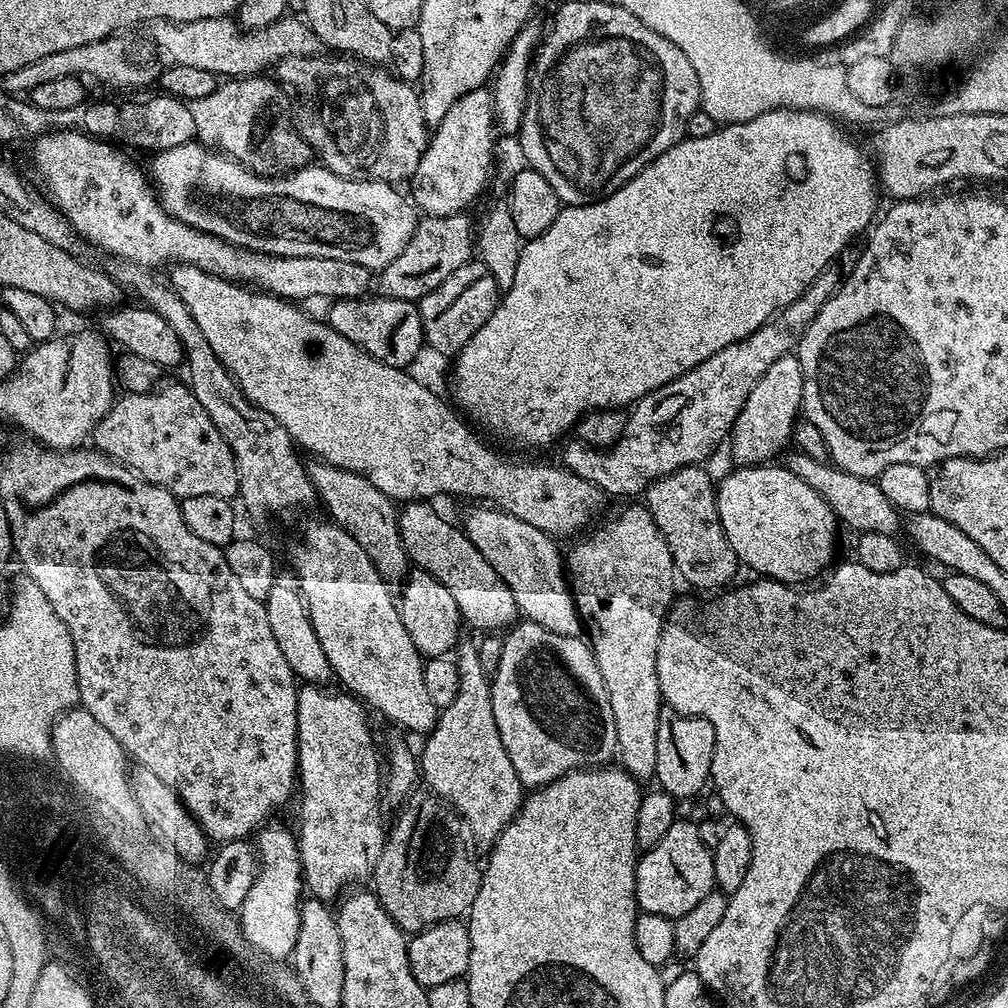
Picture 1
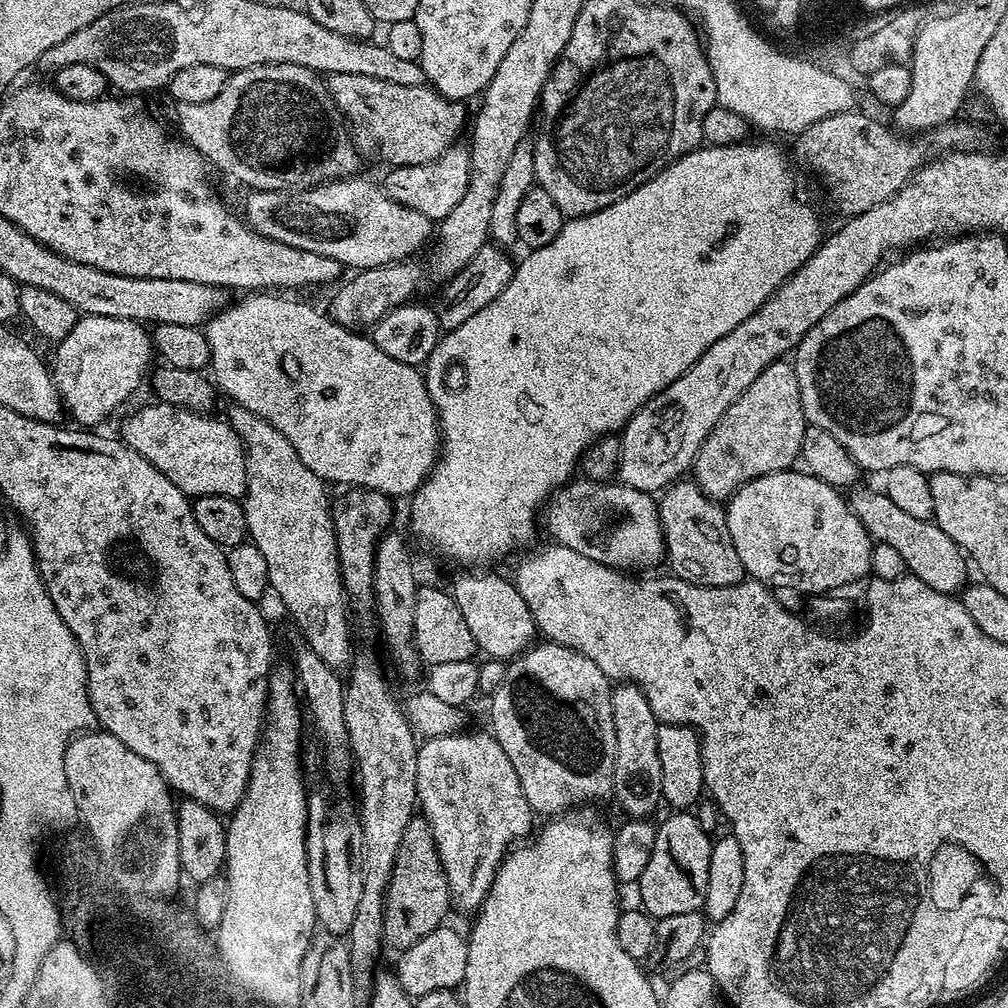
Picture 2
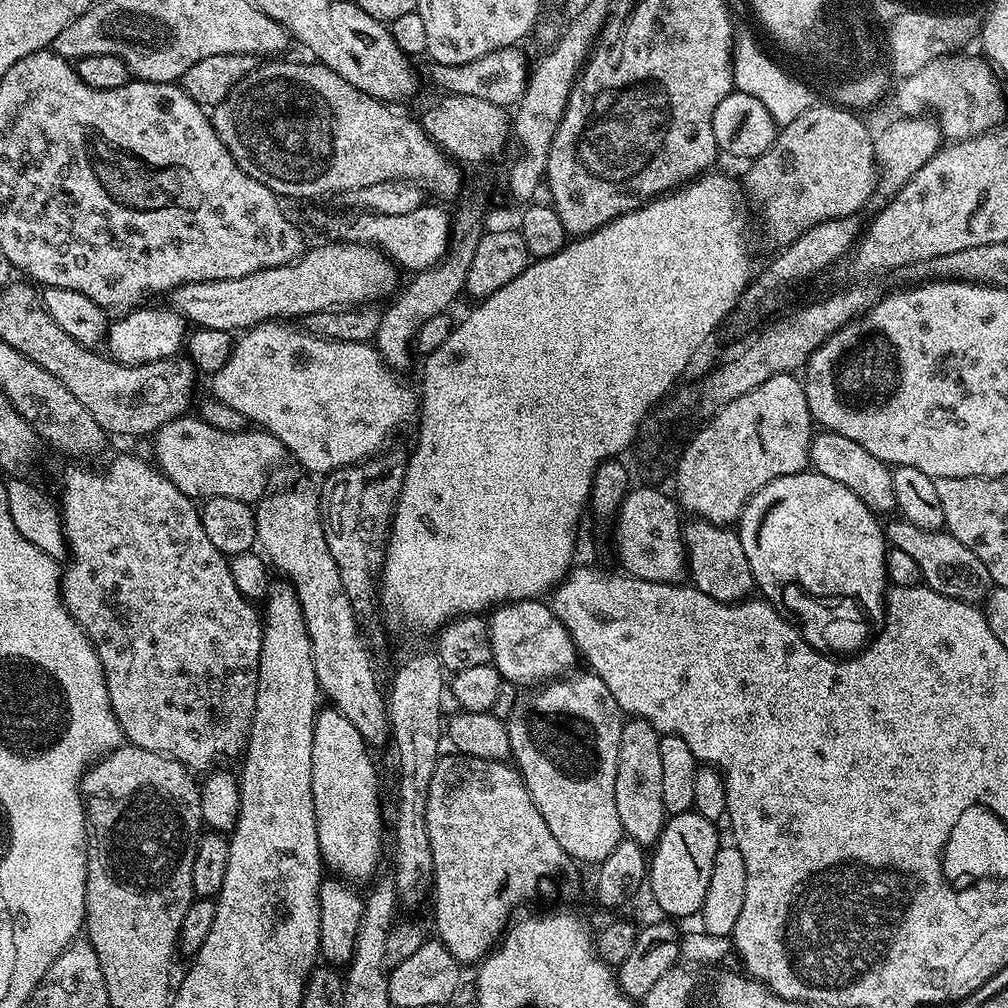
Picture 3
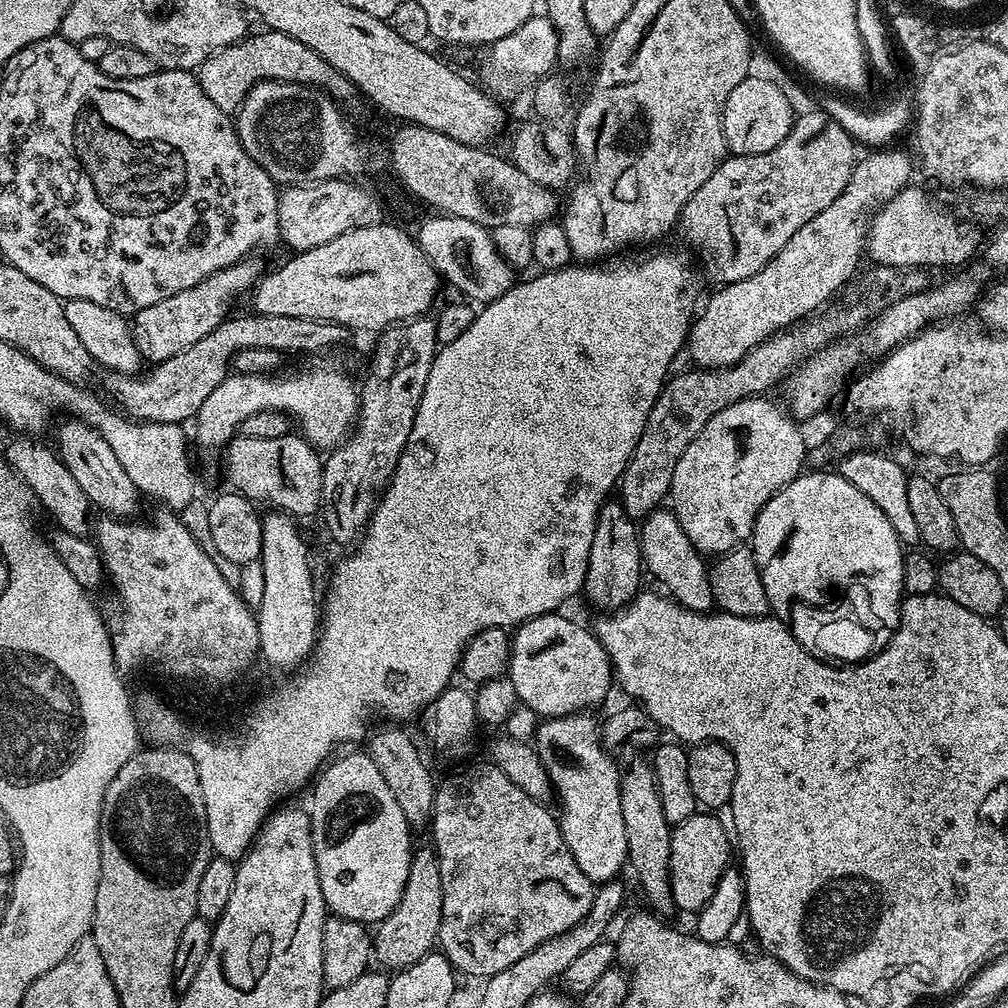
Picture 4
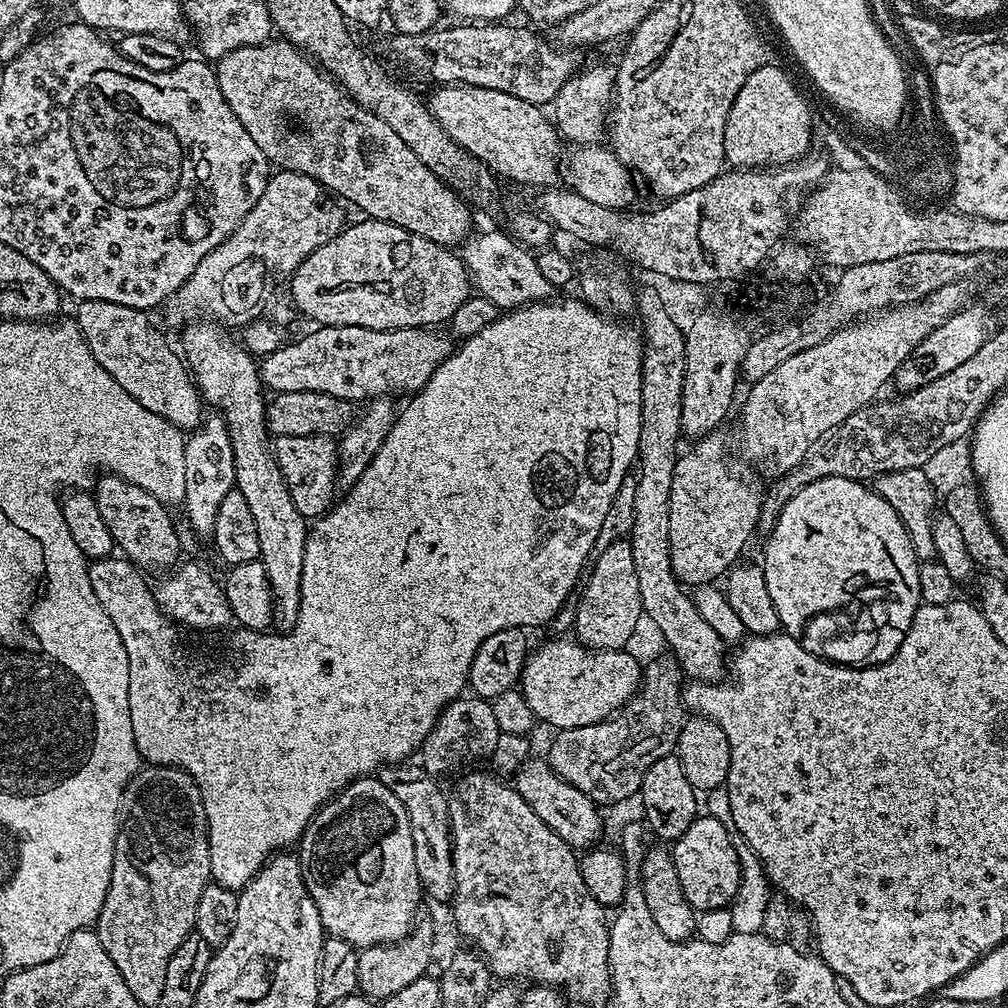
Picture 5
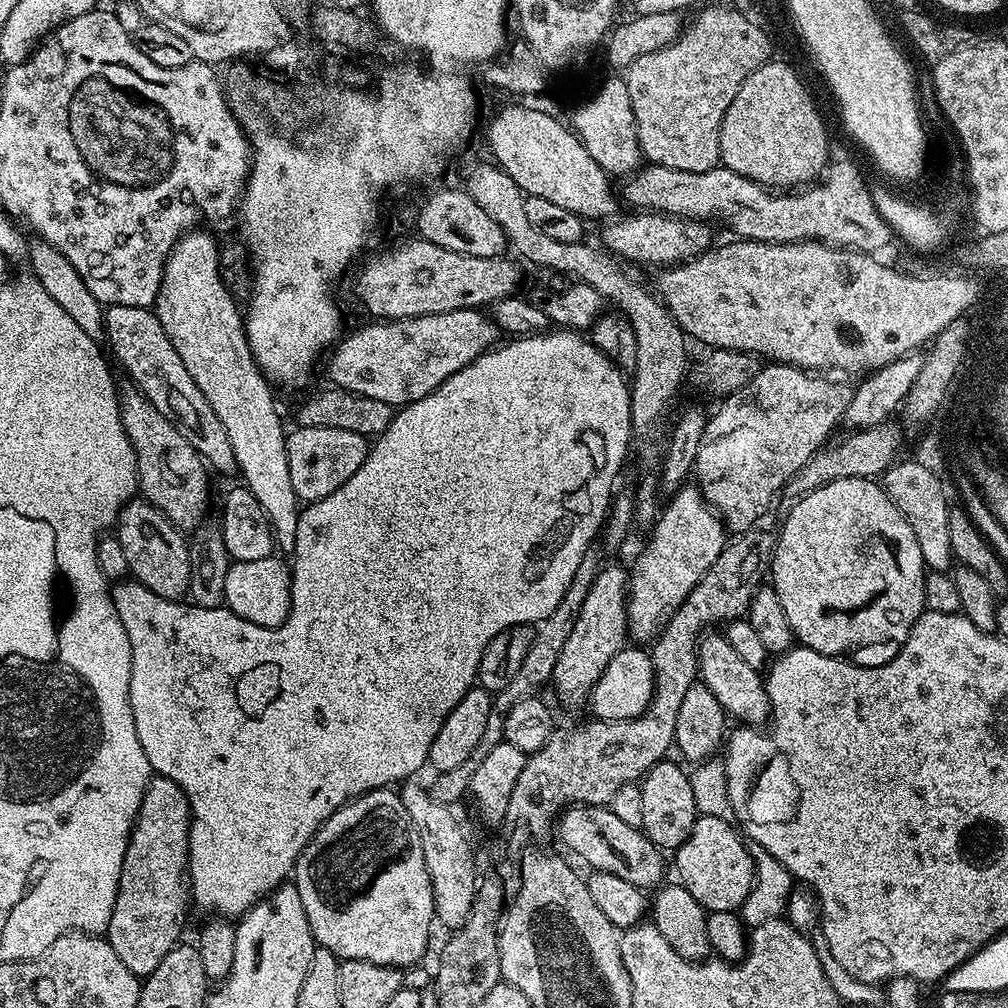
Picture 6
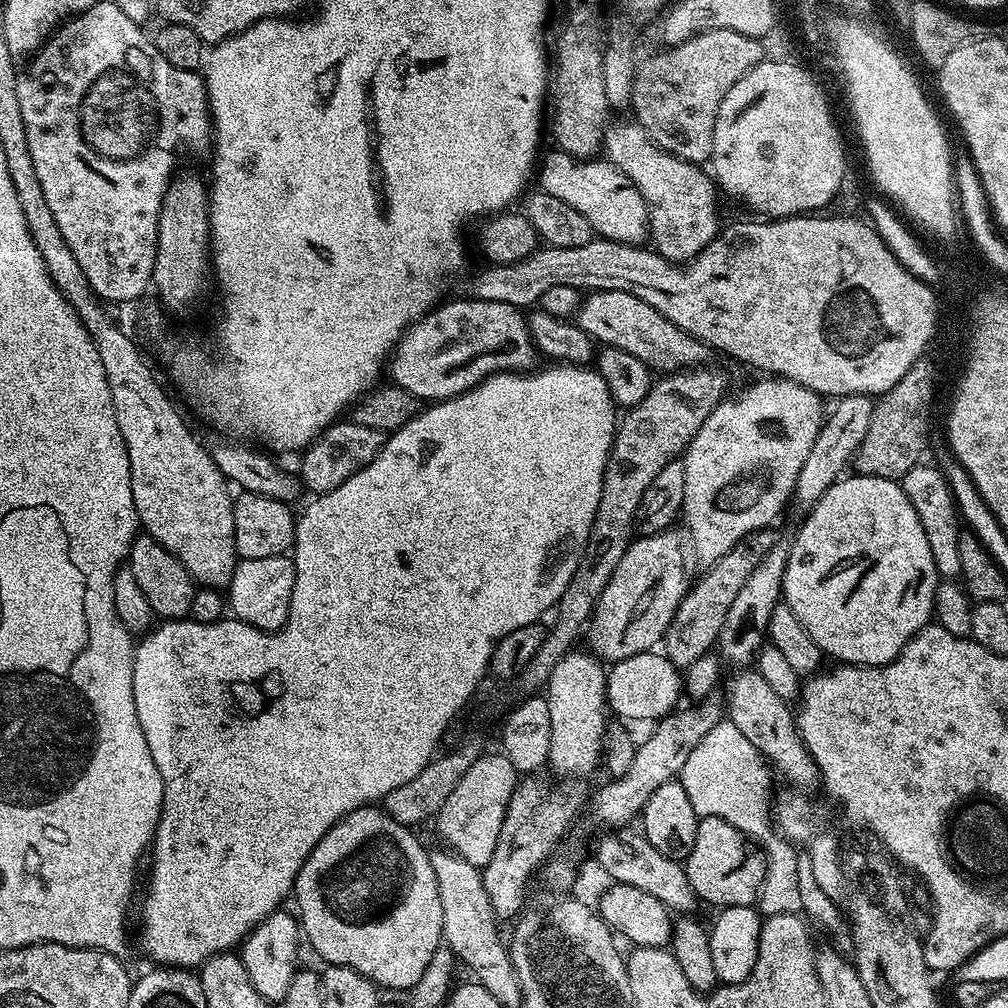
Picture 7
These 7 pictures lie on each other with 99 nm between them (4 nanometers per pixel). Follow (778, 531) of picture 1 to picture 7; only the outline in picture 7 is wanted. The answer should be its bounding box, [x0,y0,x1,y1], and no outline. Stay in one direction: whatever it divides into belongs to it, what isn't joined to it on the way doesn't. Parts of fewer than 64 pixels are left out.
[782,474,938,666]

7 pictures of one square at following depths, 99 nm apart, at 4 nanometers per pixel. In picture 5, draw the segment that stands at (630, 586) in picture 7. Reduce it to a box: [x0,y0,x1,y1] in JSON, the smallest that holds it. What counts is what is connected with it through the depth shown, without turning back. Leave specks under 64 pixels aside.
[670,431,761,586]

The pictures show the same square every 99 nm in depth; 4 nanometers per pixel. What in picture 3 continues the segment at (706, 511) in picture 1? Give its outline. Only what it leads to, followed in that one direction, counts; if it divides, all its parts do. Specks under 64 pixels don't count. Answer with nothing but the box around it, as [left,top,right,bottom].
[683,518,754,604]

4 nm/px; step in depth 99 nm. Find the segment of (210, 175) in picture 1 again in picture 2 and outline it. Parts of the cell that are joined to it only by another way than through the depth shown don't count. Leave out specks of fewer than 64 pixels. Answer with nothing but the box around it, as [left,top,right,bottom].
[243,178,434,270]

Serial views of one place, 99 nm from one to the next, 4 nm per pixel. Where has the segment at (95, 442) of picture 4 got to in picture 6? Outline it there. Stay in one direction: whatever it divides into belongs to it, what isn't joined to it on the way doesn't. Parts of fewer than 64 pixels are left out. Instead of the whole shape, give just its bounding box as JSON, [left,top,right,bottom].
[114,498,190,600]

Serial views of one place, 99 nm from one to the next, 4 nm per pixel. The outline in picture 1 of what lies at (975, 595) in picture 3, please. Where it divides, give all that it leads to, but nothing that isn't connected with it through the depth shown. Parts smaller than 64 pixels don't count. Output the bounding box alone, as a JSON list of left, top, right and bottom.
[786,450,902,536]

